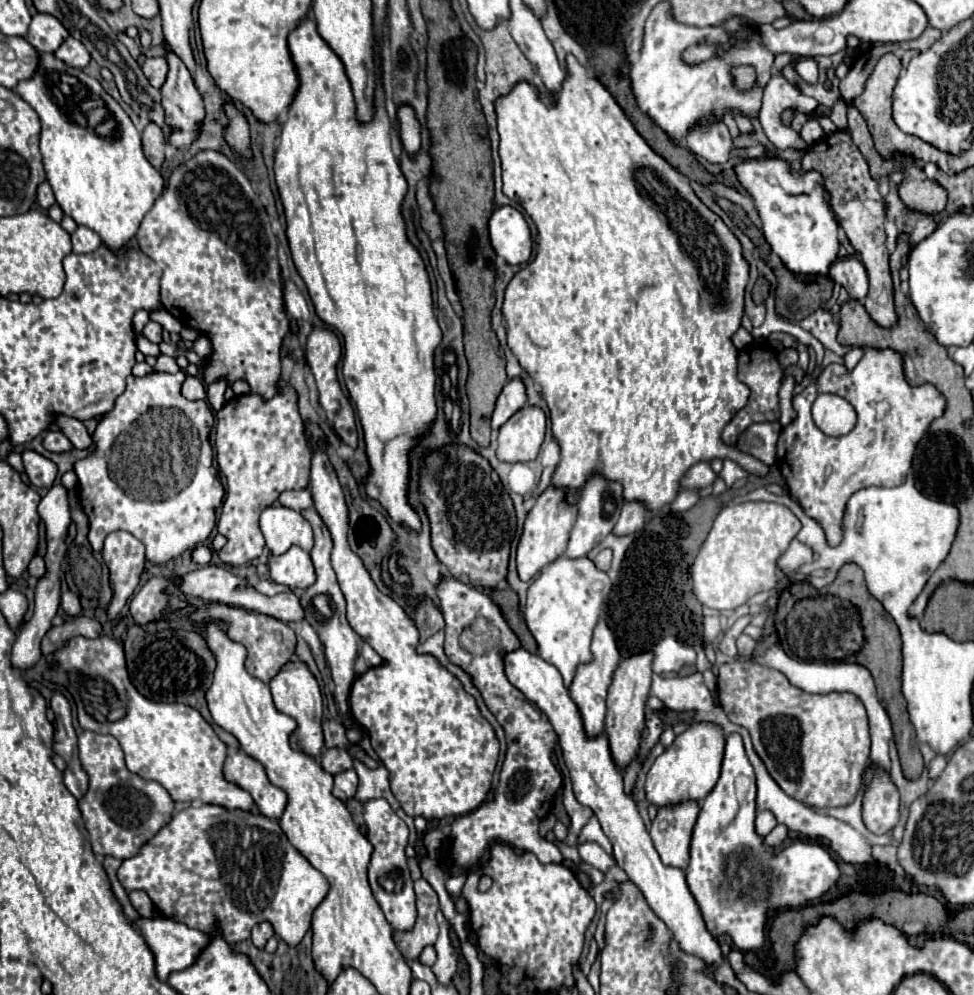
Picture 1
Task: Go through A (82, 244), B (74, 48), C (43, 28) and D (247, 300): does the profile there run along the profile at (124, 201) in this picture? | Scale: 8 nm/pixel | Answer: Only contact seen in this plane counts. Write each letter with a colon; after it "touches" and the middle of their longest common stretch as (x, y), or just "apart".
A: touches (93, 230)
B: touches (67, 63)
C: touches (46, 51)
D: touches (150, 208)

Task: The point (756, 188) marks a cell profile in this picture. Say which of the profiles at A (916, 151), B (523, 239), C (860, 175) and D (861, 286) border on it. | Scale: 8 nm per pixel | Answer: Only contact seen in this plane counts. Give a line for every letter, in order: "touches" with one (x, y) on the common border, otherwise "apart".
A: apart
B: apart
C: touches (825, 197)
D: touches (831, 265)

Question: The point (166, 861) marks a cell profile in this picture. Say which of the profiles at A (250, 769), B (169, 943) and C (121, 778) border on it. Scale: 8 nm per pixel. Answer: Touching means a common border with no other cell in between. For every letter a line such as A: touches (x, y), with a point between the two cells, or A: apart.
A: touches (266, 816)
B: touches (182, 923)
C: touches (150, 838)

